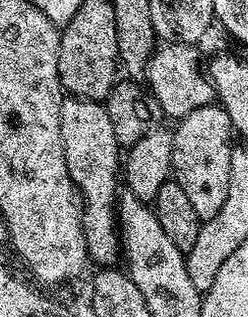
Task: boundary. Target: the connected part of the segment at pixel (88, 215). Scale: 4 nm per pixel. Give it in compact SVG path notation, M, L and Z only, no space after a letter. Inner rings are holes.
M72 96L62 97L59 108L59 132L63 144L63 156L69 169L69 179L73 182L73 189L79 195L79 209L81 212L81 227L85 237L85 253L93 258L101 268L109 268L119 258L119 231L117 229L117 211L115 209L119 201L119 147L115 140L115 132L111 128L111 116L107 116L107 108L104 102L92 102L86 98Z

